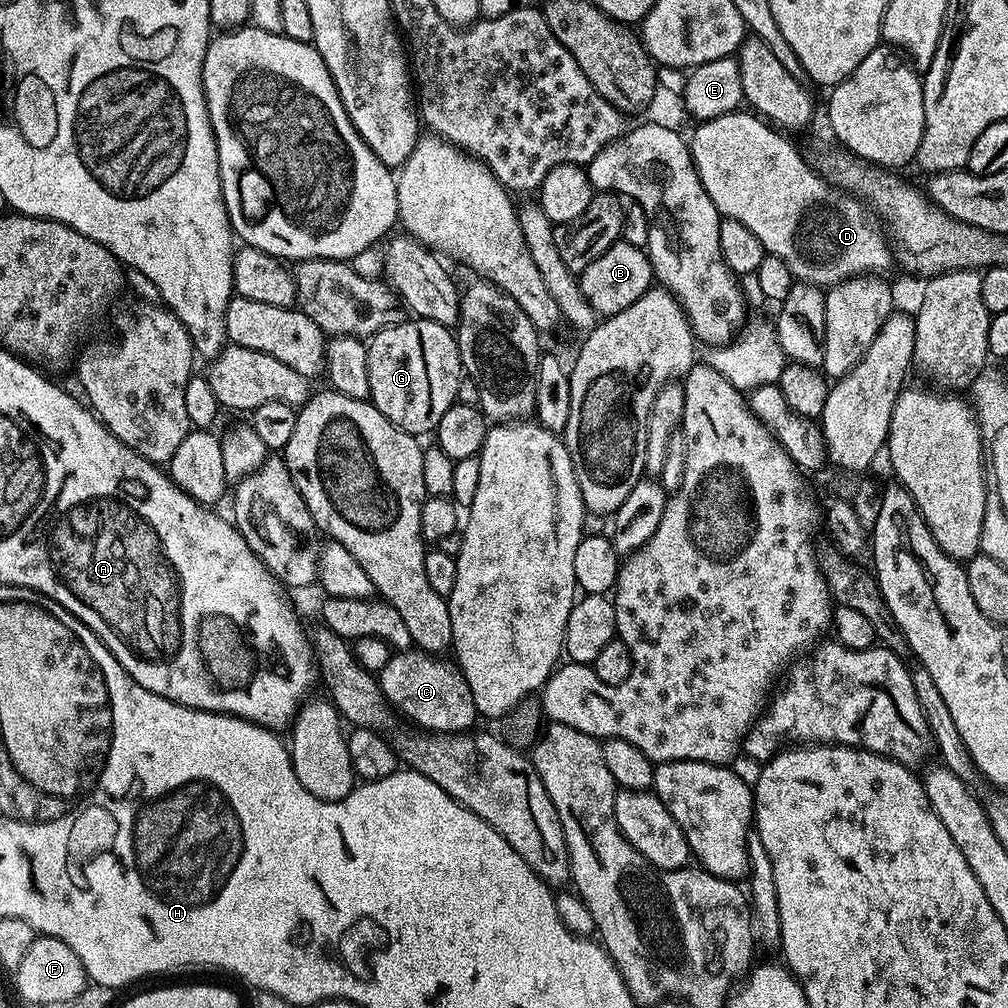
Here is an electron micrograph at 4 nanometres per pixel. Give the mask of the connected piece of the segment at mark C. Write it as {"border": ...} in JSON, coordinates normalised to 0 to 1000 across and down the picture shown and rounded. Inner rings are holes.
{"border":[[[416,645],[394,646],[375,668],[377,685],[386,699],[410,714],[417,721],[414,723],[429,728],[460,728],[474,714],[470,688],[466,688],[466,681],[462,681],[462,673],[455,663],[438,655],[436,650]]]}

